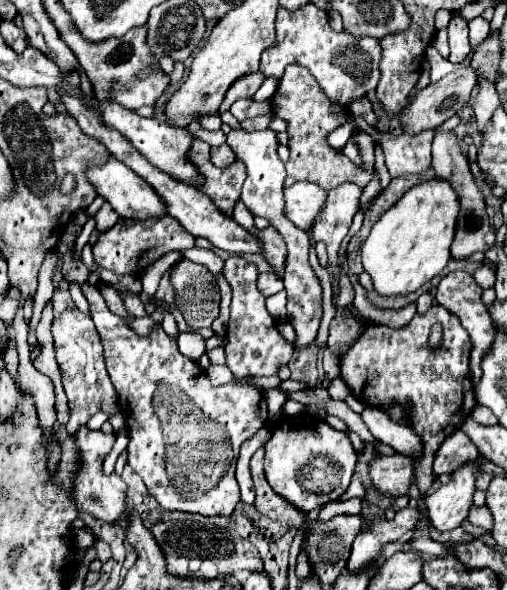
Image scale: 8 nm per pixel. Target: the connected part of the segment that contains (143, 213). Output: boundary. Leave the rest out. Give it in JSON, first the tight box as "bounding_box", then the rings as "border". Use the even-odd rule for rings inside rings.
{"bounding_box":[86,156,166,220],"border":[[[110,156],[106,160],[106,164],[102,166],[94,166],[86,172],[90,184],[96,188],[96,194],[102,196],[122,218],[134,218],[134,220],[146,220],[146,218],[160,218],[162,214],[166,214],[166,206],[160,200],[160,196],[154,192],[154,188],[150,188],[150,184],[142,178],[138,178],[138,174],[134,174],[130,168],[126,168],[122,162],[116,162],[114,156]]]}

